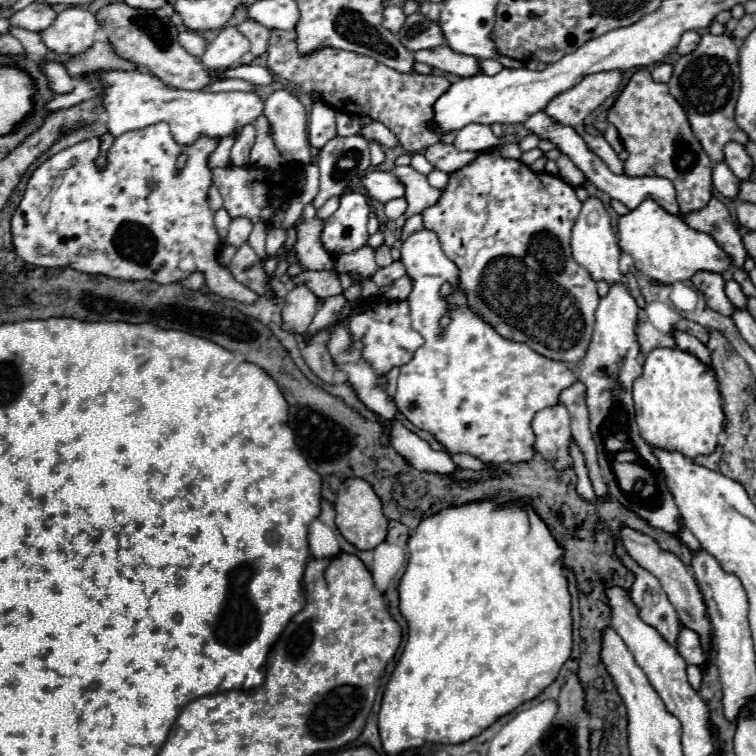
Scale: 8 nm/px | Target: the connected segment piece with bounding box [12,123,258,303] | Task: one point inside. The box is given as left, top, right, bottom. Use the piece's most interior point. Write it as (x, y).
(140, 218)

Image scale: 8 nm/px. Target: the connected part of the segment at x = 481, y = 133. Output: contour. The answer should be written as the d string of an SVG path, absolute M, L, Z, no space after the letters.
M470 123L456 133L454 147L460 151L484 151L484 149L496 147L498 143L500 143L500 139L492 133L490 125Z

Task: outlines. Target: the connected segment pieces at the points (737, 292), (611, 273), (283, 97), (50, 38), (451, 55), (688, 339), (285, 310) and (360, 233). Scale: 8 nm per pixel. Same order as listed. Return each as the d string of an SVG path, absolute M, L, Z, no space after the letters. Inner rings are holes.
M726 281L726 297L734 303L734 307L740 307L740 309L746 307L746 295L742 293L736 281Z
M588 197L582 205L582 211L580 211L580 217L572 229L572 257L588 269L588 273L600 281L608 281L610 285L612 283L618 283L622 279L622 273L618 269L618 261L620 261L620 247L616 243L616 233L614 233L614 227L612 227L612 221L610 221L610 215L604 207L604 203L596 197Z
M274 91L264 103L264 115L272 125L272 139L286 161L306 165L312 157L306 135L304 105L288 91Z
M68 7L58 13L54 23L40 31L44 45L56 53L76 55L86 51L94 43L94 35L100 29L96 17L80 7Z
M448 45L416 51L414 59L430 65L434 69L440 69L444 73L452 73L452 75L460 75L460 77L472 77L478 73L478 59L476 57L460 55L460 53L452 51Z
M672 329L670 335L676 339L676 347L682 349L682 351L688 351L692 355L696 355L702 363L710 365L710 351L706 349L704 343L700 343L694 335L690 333L684 333L684 331L678 331L678 329Z
M304 283L292 287L288 291L288 295L284 299L284 307L282 307L284 329L288 329L292 333L304 333L308 329L314 313L318 311L316 301L318 301L318 297Z
M354 191L340 197L338 211L326 219L322 243L330 255L350 253L368 241L368 199Z

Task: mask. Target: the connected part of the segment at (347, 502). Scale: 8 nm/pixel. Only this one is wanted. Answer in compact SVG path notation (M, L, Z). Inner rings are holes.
M346 479L338 489L336 497L336 525L344 539L348 539L358 549L374 549L386 539L388 533L388 519L384 519L382 503L378 495L372 491L372 485L364 479Z

